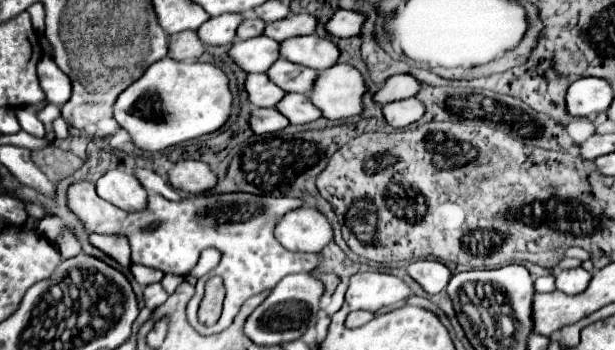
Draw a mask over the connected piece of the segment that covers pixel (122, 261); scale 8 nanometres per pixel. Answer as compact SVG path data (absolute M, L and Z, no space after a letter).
M93 233L89 236L91 245L113 257L119 265L129 267L131 255L129 255L129 241L125 235L101 235Z

